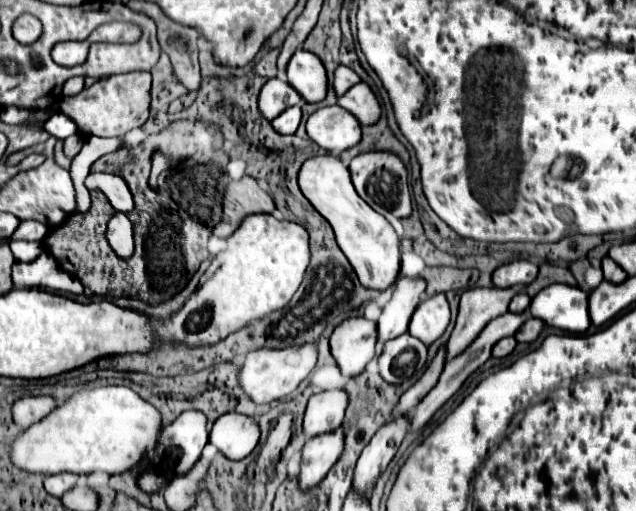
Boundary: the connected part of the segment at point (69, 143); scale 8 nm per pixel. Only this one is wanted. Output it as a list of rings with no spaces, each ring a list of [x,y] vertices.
[[[74,134],[74,136],[70,136],[70,138],[64,140],[64,154],[68,158],[74,158],[80,152],[80,148],[82,148],[82,136]]]

